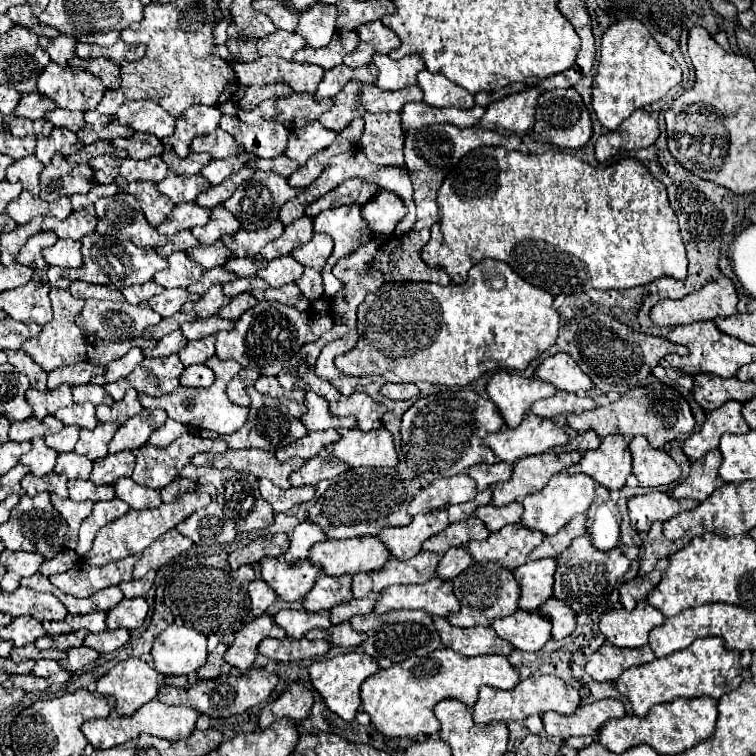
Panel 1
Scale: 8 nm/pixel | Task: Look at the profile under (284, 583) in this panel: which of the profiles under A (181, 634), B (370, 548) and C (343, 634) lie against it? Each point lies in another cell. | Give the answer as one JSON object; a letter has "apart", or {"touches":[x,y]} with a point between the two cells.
{"A":"apart","B":{"touches":[316,563]},"C":"apart"}

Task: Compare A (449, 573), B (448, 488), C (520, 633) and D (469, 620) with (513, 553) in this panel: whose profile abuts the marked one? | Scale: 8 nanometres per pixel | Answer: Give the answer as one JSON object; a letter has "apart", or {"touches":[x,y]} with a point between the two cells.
{"A":{"touches":[469,552]},"B":"apart","C":"apart","D":{"touches":[496,563]}}

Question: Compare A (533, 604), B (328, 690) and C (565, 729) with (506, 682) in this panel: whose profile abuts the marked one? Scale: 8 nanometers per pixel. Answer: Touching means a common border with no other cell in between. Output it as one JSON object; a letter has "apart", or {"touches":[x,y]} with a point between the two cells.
{"A":"apart","B":{"touches":[361,685]},"C":"apart"}

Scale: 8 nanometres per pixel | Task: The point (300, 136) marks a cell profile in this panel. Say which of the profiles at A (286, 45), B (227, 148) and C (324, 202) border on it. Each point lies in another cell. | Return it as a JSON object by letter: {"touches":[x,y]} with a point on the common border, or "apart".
{"A":"apart","B":"apart","C":"apart"}

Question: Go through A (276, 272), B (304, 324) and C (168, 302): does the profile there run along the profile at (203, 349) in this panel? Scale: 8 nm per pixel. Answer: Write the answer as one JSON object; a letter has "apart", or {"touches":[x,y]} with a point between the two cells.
{"A":"apart","B":{"touches":[214,344]},"C":"apart"}

